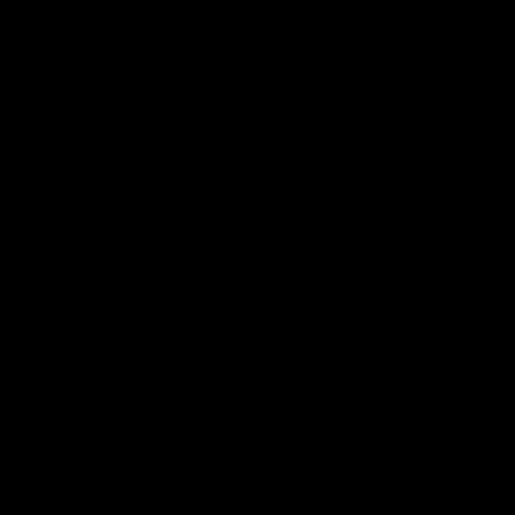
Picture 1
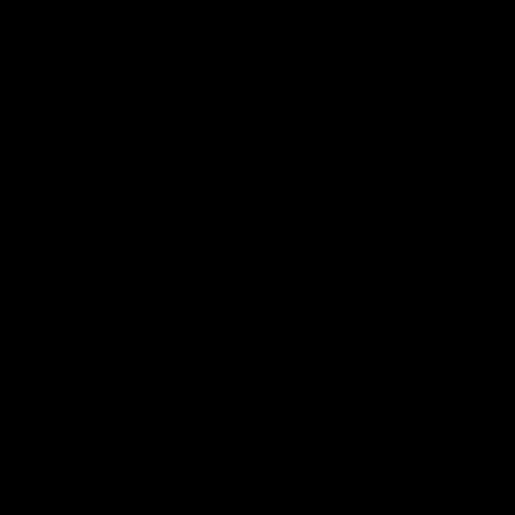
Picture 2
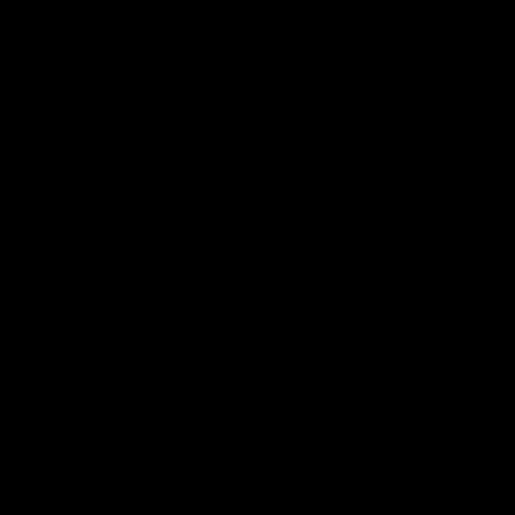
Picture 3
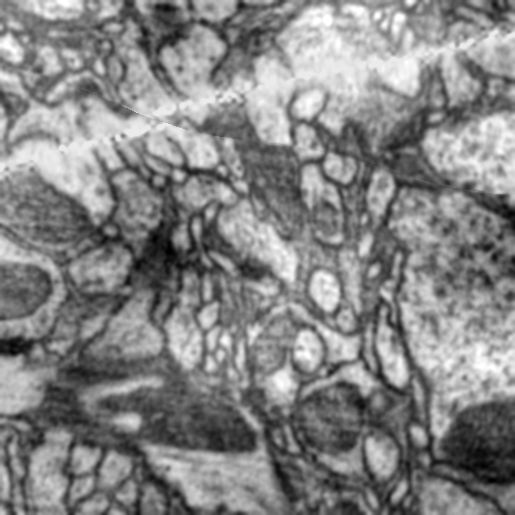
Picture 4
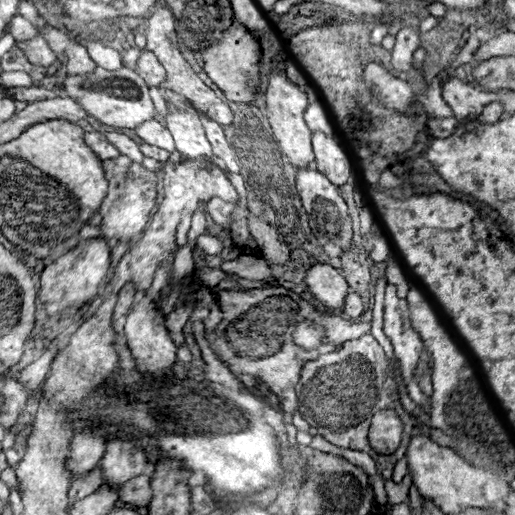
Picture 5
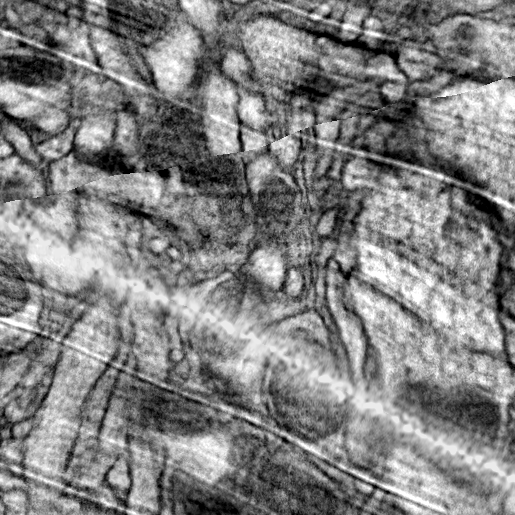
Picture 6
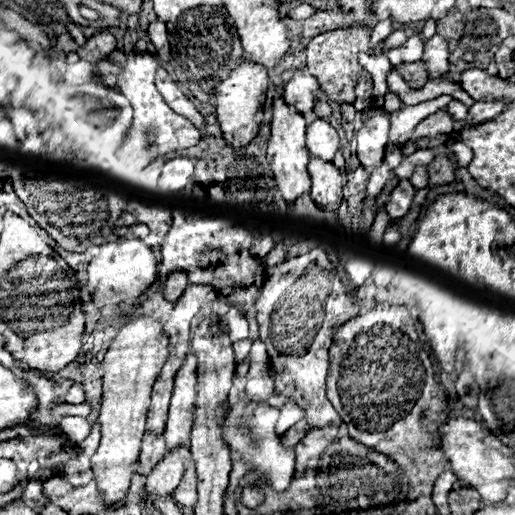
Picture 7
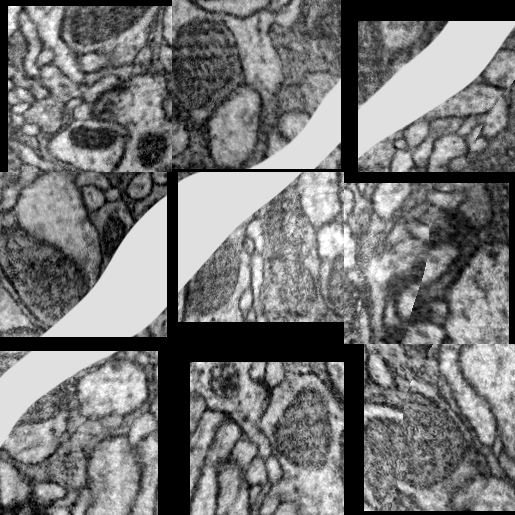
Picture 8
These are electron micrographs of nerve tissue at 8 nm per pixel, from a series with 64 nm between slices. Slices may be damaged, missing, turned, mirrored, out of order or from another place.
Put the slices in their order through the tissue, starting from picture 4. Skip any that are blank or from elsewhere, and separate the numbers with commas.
4, 5, 6, 7, 8

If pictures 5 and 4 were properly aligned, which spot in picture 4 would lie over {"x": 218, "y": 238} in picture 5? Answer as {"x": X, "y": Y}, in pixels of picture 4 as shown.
{"x": 231, "y": 255}

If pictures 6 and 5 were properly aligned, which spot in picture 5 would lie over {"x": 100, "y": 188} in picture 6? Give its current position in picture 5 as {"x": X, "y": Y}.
{"x": 177, "y": 187}

